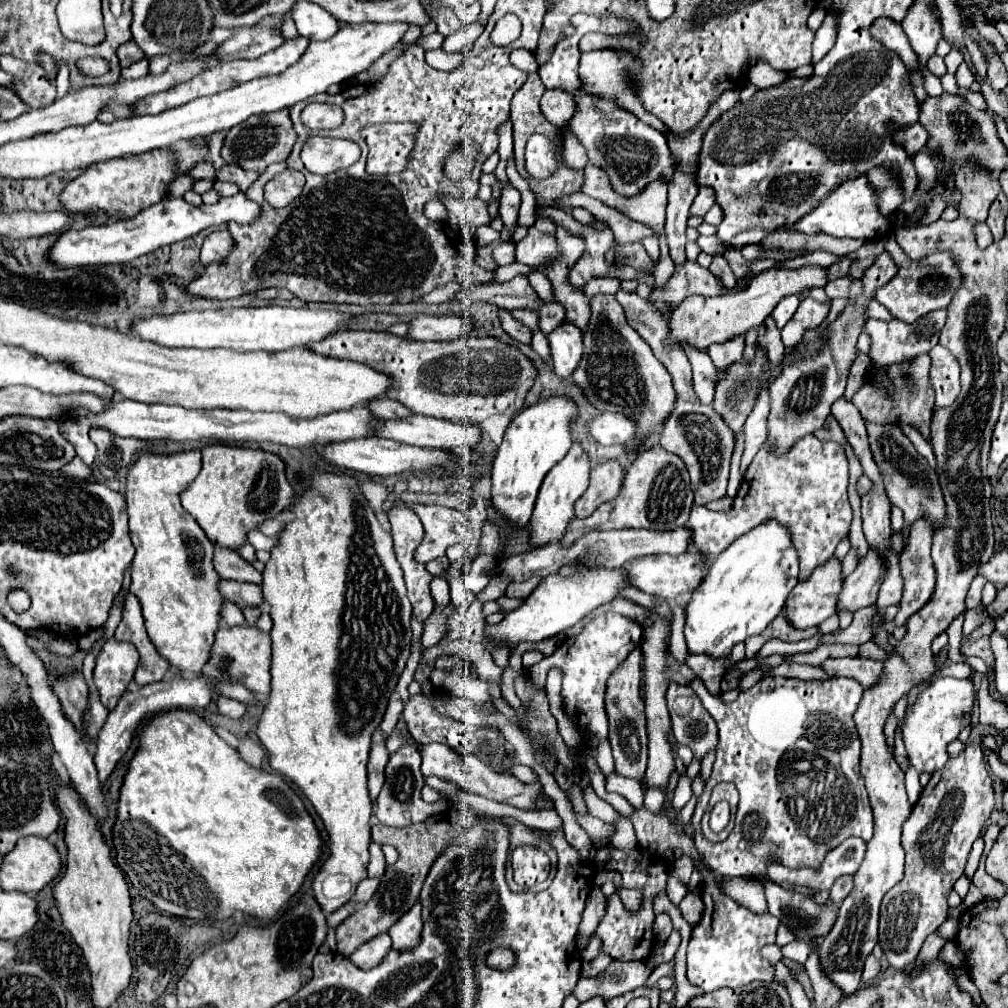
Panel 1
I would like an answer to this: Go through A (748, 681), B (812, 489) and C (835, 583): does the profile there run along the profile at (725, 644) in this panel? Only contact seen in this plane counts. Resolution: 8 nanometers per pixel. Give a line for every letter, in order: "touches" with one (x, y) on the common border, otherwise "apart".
A: apart
B: touches (761, 524)
C: touches (788, 595)

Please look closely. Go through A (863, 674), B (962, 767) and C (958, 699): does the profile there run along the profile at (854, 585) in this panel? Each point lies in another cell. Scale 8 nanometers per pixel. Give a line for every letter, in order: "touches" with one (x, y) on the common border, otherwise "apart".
A: apart
B: apart
C: apart

